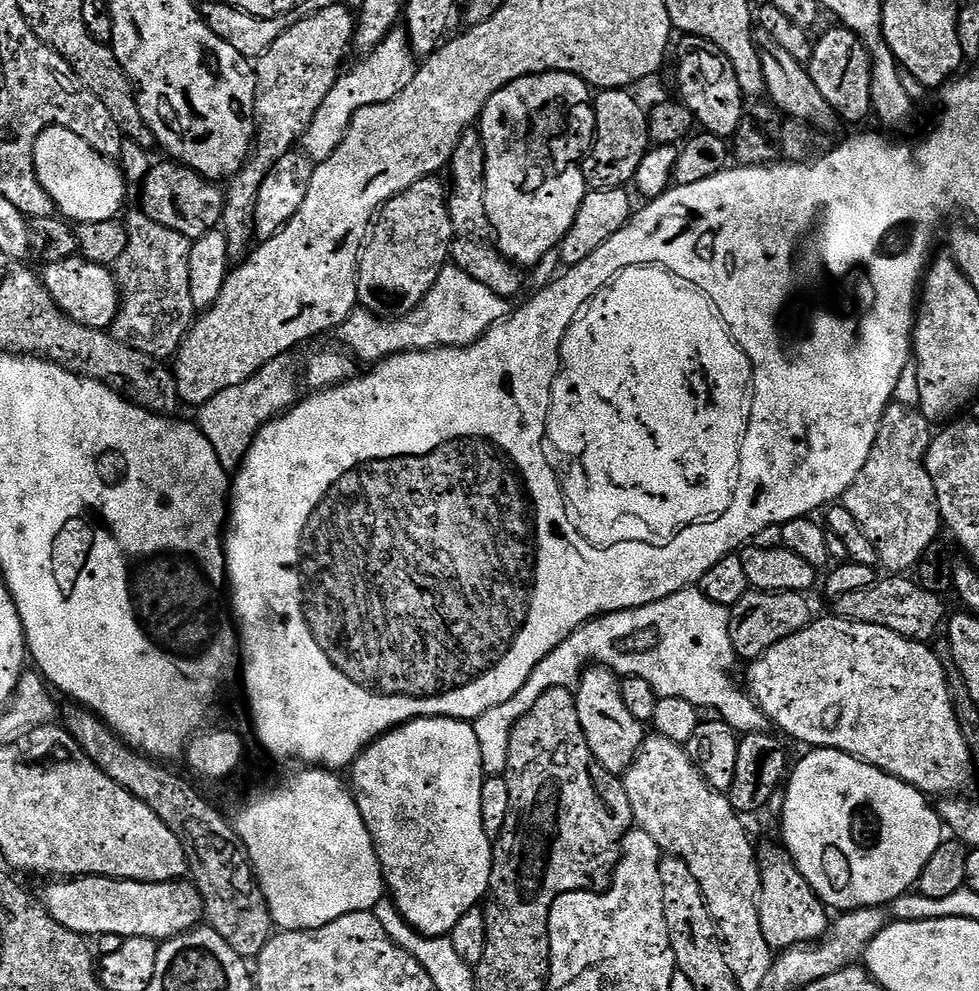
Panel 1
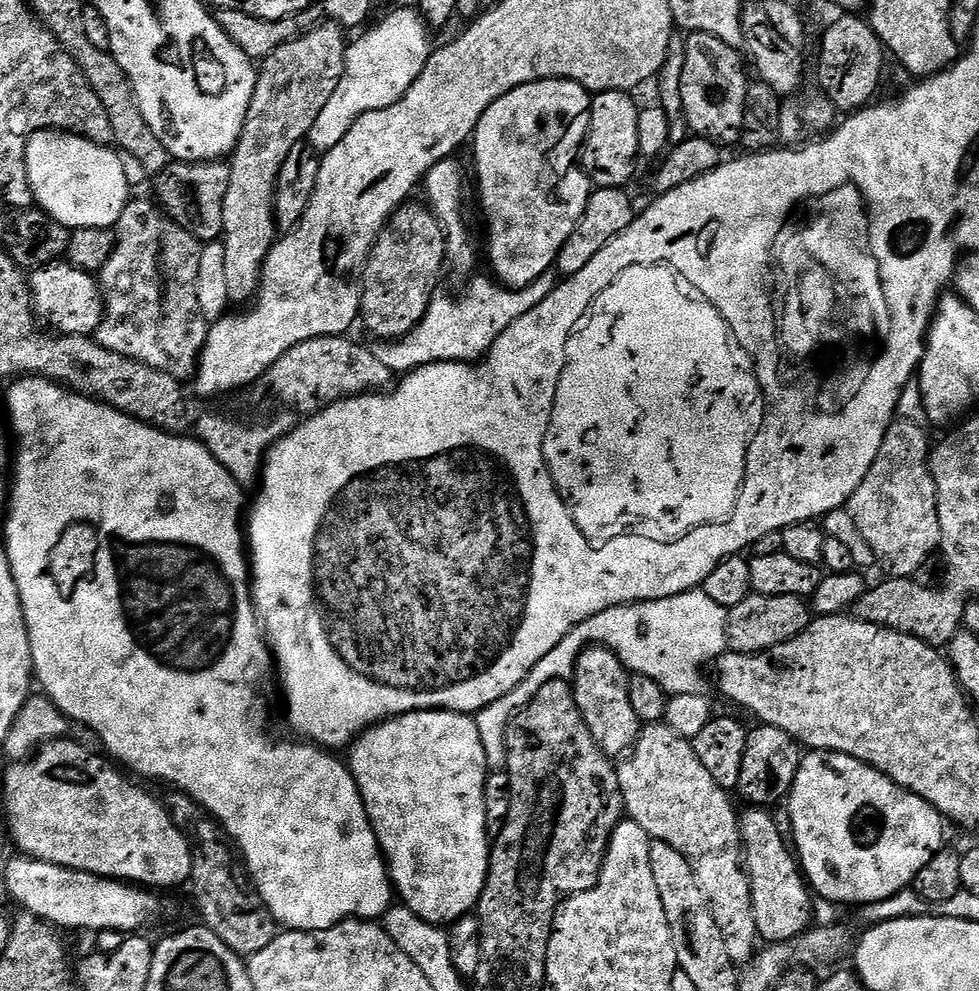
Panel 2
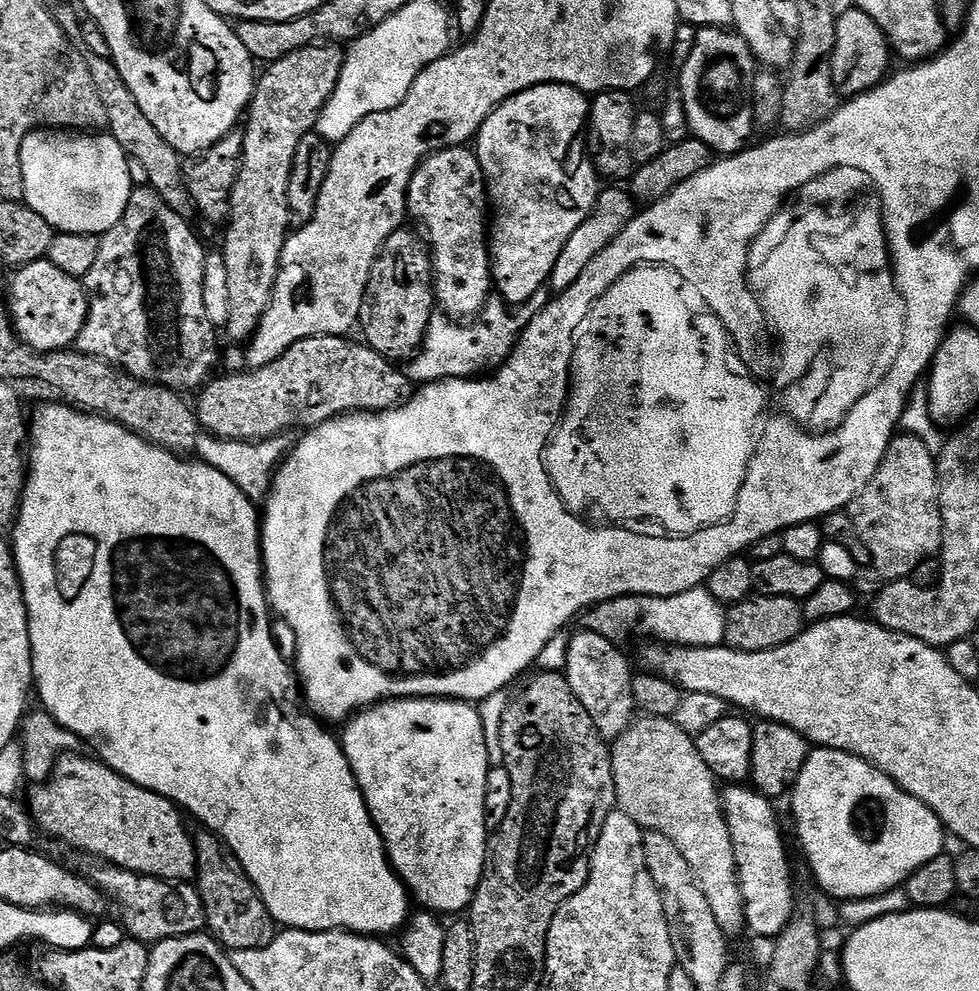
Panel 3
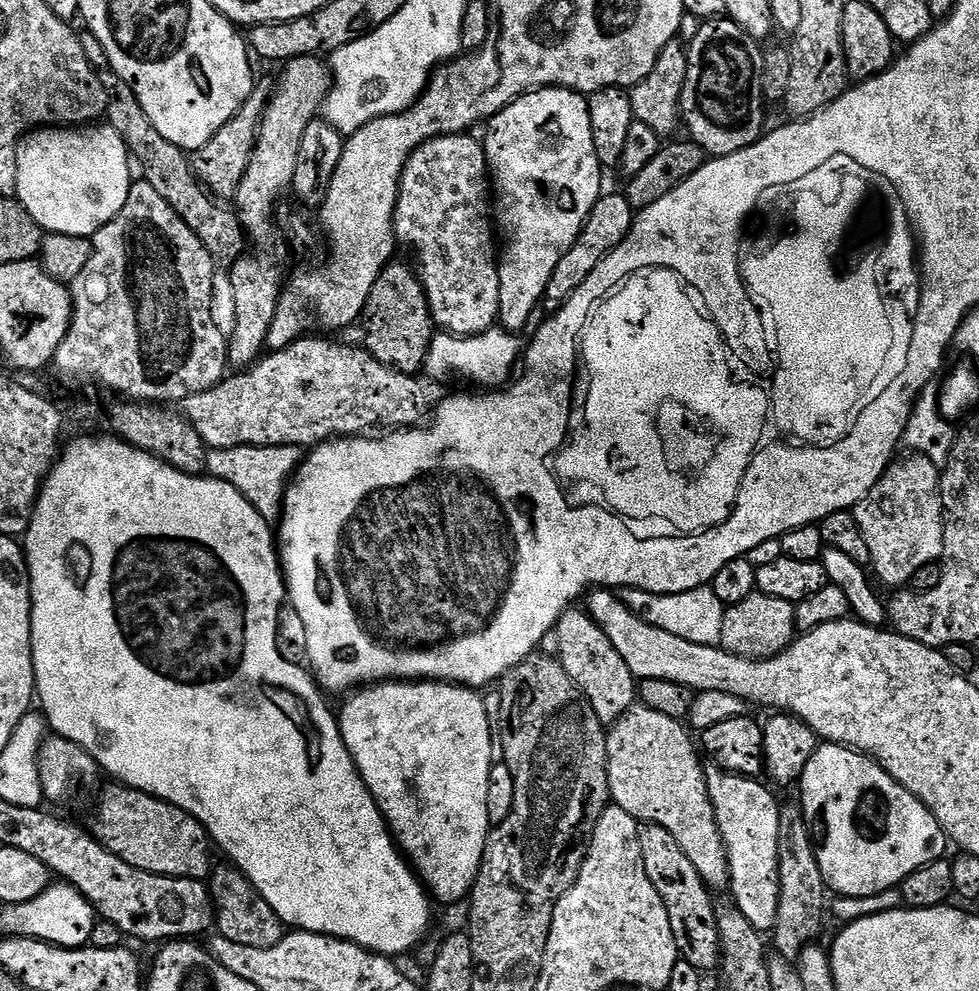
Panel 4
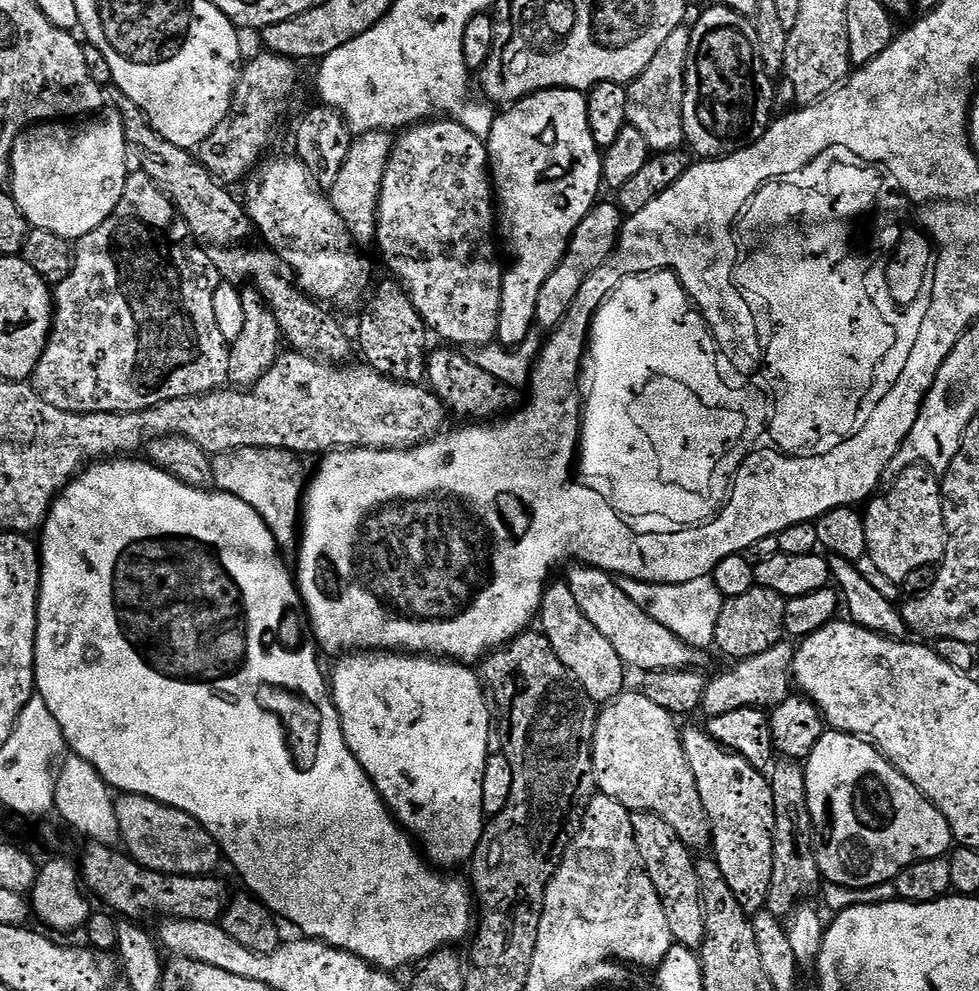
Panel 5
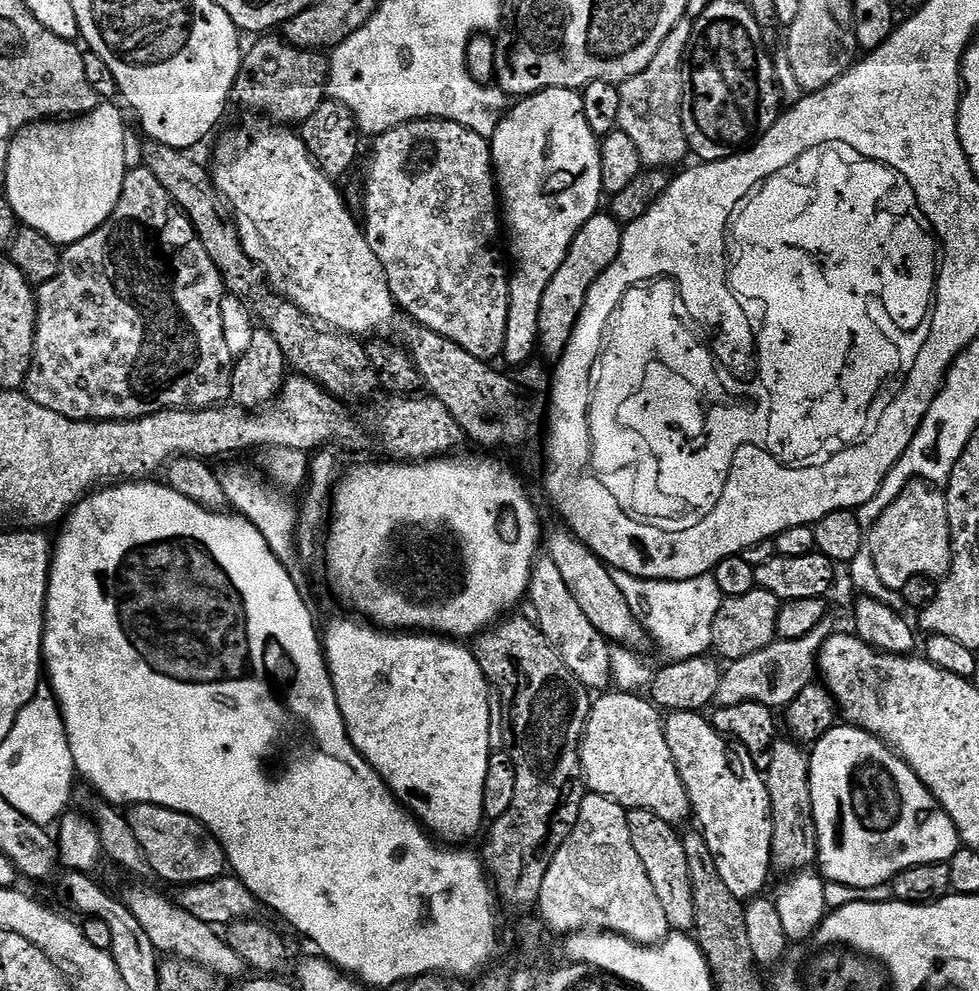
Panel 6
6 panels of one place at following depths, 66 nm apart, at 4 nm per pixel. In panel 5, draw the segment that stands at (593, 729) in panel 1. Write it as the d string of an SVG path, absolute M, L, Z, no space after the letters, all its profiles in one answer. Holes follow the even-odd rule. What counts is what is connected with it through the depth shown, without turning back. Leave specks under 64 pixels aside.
M552 582L545 587L544 597L540 600L538 628L548 637L550 646L554 654L558 654L562 666L566 666L566 670L576 679L580 689L591 698L593 704L611 704L625 691L626 665L622 658L618 658L618 653L614 651L614 646L610 646L610 641L590 623L586 614L582 614L582 606L574 602L574 594L570 594L568 583Z

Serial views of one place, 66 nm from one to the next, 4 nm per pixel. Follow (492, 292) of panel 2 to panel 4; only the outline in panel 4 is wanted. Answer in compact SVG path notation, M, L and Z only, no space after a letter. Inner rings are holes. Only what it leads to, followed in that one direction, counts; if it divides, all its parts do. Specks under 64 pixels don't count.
M499 326L488 328L477 336L456 336L453 332L437 331L428 347L423 375L432 380L444 380L452 375L465 376L468 380L485 384L485 389L499 390L509 383L514 369L521 363L526 344L520 339L519 335Z

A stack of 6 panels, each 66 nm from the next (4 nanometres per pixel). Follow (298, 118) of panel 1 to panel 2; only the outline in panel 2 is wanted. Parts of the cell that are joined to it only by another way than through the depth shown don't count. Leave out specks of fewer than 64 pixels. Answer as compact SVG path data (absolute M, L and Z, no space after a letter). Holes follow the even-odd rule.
M335 22L318 24L298 39L278 46L278 50L274 50L274 54L270 54L259 65L254 98L250 98L250 110L246 114L240 141L230 156L230 190L226 190L226 202L222 210L222 243L226 250L226 290L229 297L251 297L257 291L258 281L264 270L264 260L278 239L276 183L282 170L282 162L286 162L294 146L307 141L310 126L314 126L318 114L326 107L326 102L330 102L334 90L338 90L349 46L349 41L344 40L344 36L345 29Z

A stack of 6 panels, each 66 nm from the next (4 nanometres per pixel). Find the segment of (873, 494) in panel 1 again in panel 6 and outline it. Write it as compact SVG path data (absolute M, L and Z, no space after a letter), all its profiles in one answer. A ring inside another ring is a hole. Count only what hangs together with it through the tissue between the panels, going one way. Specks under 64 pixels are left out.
M914 479L904 487L902 494L882 510L882 514L872 524L866 536L866 552L870 557L871 567L886 582L888 588L900 589L915 576L943 578L952 565L952 531L948 525L948 501L939 487Z

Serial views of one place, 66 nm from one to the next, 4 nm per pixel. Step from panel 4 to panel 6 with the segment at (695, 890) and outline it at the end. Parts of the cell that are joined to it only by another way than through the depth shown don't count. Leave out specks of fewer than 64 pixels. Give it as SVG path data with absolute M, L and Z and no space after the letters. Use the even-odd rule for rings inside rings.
M641 808L628 812L628 825L634 850L638 858L642 858L642 866L646 866L646 878L650 878L654 891L658 893L669 929L672 932L691 933L694 929L694 892L690 872L686 867L686 852L681 833L676 833L677 829L658 818L658 814Z

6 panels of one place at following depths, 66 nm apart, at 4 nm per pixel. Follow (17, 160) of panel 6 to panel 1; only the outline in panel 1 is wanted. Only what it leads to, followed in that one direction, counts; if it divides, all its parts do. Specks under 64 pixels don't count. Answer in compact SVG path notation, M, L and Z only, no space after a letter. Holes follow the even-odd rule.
M71 128L44 129L34 146L34 166L38 182L42 182L64 220L81 225L106 222L121 215L126 188L124 173L109 157L98 154L90 142L82 142Z

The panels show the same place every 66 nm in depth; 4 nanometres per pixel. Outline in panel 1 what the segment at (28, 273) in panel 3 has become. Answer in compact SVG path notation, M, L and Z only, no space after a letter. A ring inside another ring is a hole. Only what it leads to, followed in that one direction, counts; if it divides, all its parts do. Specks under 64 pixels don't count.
M77 254L66 258L64 261L54 261L47 265L48 269L42 272L42 283L46 286L46 290L54 298L54 302L62 311L70 318L74 318L74 322L82 322L82 326L90 326L91 328L111 329L112 323L120 315L122 307L122 288L118 283L118 277L111 267L103 264L95 264L84 259L83 256Z

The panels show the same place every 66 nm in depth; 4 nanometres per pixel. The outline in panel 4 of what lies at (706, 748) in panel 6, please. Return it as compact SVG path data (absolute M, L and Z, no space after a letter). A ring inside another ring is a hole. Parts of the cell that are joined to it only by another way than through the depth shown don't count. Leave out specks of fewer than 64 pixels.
M708 766L705 767L704 777L728 859L731 903L742 910L742 915L746 917L746 922L750 922L750 926L754 926L762 934L771 933L776 927L780 897L778 822L781 801L776 801L775 794L771 792L773 789L767 783L751 776L740 776L725 768Z

